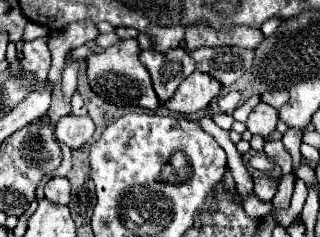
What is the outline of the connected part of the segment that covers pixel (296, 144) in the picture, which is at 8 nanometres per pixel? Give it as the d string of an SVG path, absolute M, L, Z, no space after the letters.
M288 128L286 130L286 134L282 136L282 142L284 142L284 146L288 148L288 152L292 154L292 164L295 181L297 177L295 176L295 169L300 164L300 144L302 144L302 134L304 134L304 130L300 132L298 128Z

